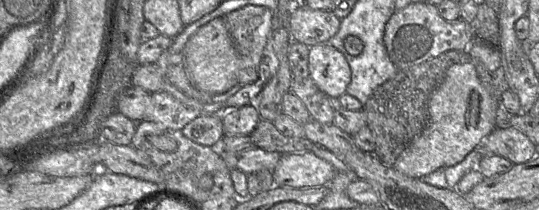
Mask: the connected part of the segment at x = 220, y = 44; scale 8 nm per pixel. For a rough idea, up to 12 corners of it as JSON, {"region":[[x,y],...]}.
{"region":[[222,17],[189,38],[190,82],[220,94],[236,85],[241,58]]}

